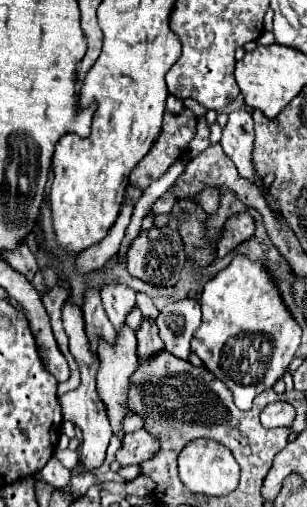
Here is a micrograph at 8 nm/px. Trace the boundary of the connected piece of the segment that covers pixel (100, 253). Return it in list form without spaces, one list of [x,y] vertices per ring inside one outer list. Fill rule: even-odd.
[[[124,204],[120,214],[118,214],[118,220],[114,222],[114,226],[110,228],[110,232],[106,234],[104,240],[100,240],[98,244],[86,248],[80,258],[78,258],[78,268],[82,268],[84,264],[88,264],[88,270],[92,270],[94,266],[104,266],[104,262],[108,262],[118,250],[120,250],[120,244],[124,240],[124,232],[128,228],[128,222],[130,222],[130,214],[132,214],[132,204]]]

